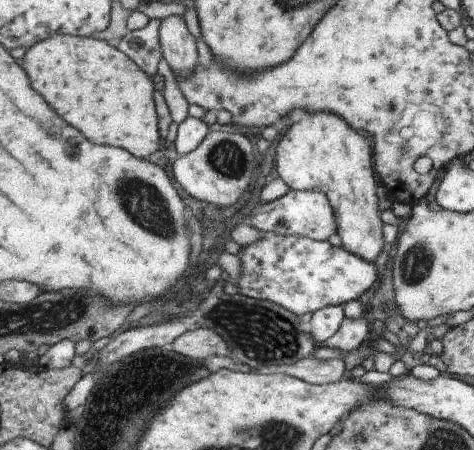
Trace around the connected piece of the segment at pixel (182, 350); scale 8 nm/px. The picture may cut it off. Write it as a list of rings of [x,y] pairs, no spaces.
[[[197,327],[192,331],[185,331],[172,342],[172,350],[181,356],[193,360],[208,358],[209,356],[227,356],[229,348],[220,336],[213,330]]]

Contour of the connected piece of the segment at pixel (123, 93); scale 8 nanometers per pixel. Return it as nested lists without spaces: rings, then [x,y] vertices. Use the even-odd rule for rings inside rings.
[[[77,35],[51,36],[25,52],[21,68],[47,106],[89,142],[122,148],[138,159],[157,150],[160,134],[151,77],[116,48]]]

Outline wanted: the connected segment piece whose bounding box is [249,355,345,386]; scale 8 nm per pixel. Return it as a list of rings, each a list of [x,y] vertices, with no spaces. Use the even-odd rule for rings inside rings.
[[[312,355],[298,360],[294,364],[281,366],[260,366],[257,369],[249,370],[249,373],[256,374],[285,374],[299,380],[303,380],[315,386],[338,382],[341,379],[344,369],[343,360],[331,358],[317,360]]]

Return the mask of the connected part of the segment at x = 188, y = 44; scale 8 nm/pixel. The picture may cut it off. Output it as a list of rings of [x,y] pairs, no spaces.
[[[170,15],[160,20],[158,35],[163,60],[175,79],[187,77],[197,66],[197,49],[183,17]]]

